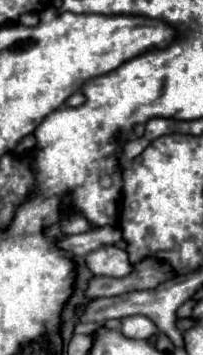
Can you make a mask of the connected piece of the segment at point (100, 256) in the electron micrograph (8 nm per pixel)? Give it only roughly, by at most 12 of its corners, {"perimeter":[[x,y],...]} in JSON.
{"perimeter":[[115,245],[89,253],[95,275],[127,277],[133,271],[127,251]]}

